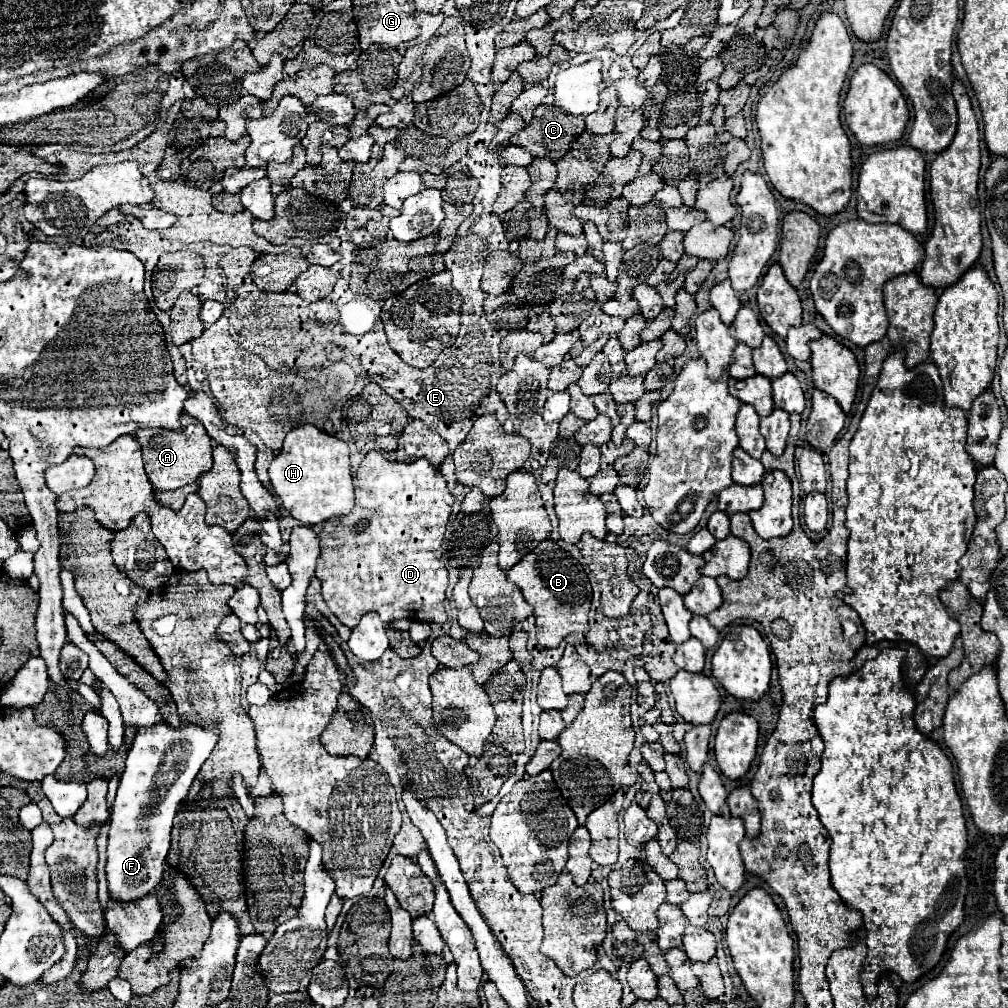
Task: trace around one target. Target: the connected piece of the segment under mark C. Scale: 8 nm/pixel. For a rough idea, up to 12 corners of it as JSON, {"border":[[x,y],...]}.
{"border":[[535,110],[511,144],[559,160],[585,130],[565,110]]}

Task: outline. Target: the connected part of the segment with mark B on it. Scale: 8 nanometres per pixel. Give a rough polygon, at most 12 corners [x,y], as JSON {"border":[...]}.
{"border":[[545,540],[507,578],[537,640],[587,632],[597,580],[577,544]]}

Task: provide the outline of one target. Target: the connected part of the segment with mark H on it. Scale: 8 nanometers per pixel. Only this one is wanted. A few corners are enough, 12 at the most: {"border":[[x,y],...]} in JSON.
{"border":[[313,424],[269,464],[307,526],[353,508],[349,446]]}

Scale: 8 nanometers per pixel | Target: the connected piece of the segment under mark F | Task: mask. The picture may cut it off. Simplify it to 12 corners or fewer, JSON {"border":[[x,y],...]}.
{"border":[[137,730],[109,818],[111,900],[163,880],[217,730]]}

